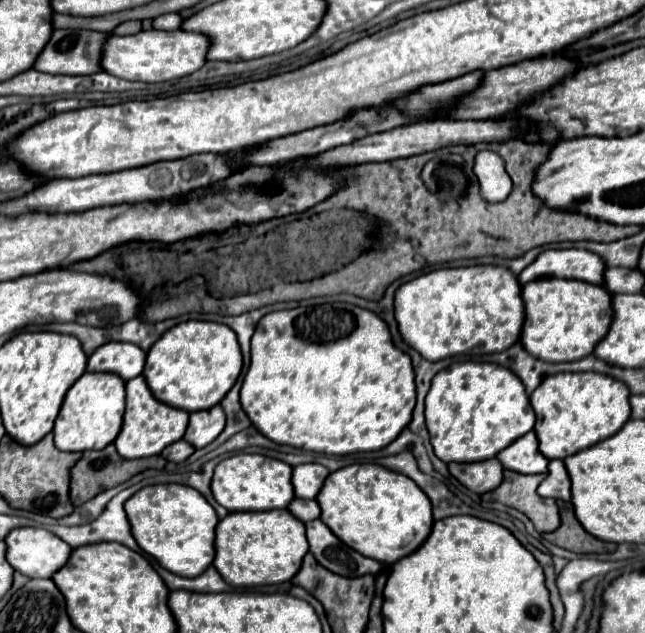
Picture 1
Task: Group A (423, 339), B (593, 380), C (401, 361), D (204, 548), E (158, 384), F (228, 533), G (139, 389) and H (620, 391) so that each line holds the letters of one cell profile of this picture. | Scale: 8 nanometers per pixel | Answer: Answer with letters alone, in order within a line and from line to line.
A
B H
C
D
E
F
G

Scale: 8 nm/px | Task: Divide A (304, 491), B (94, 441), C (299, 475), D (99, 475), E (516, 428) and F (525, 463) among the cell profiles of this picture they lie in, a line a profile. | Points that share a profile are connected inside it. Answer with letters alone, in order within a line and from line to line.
A C
B
D
E
F

